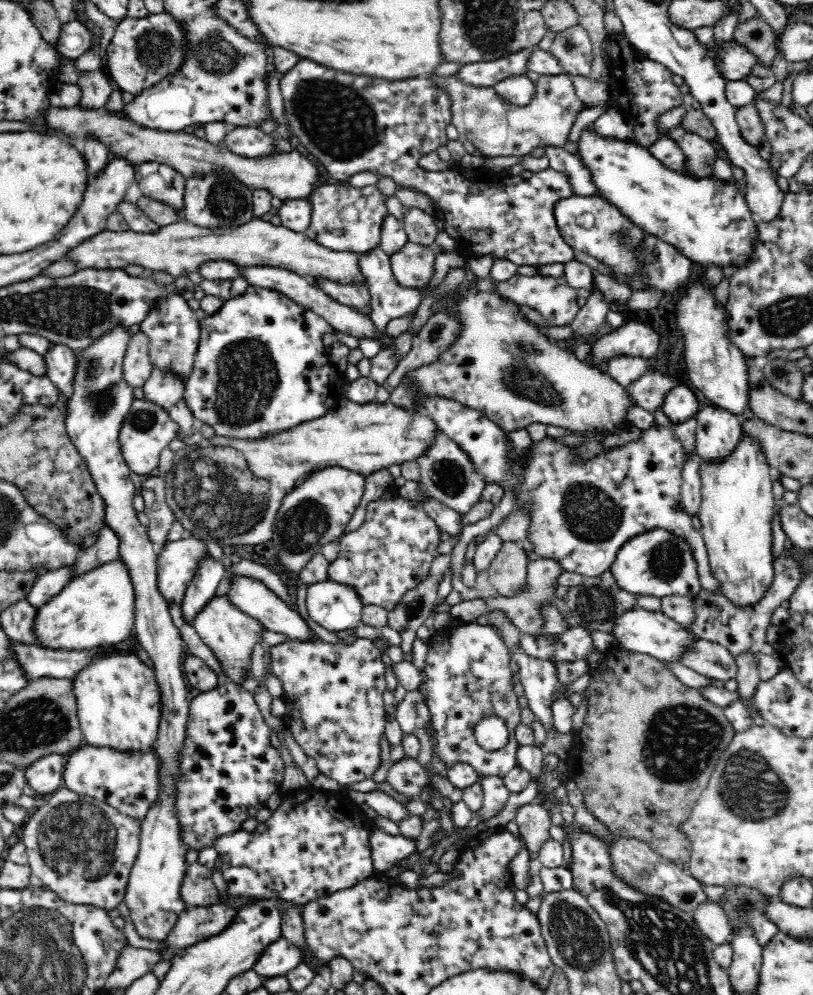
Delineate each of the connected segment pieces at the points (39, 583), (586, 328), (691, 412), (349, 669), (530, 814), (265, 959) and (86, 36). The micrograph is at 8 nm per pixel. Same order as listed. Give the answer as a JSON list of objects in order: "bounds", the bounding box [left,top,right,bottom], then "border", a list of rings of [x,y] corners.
[{"bounds":[24,567,71,608],"border":[[[68,567],[43,572],[32,582],[30,592],[26,594],[26,598],[24,599],[33,607],[38,608],[45,602],[48,602],[54,594],[58,594],[61,588],[64,588],[71,579]]]},{"bounds":[573,280,609,336],"border":[[[592,280],[586,304],[579,308],[579,312],[573,322],[574,336],[586,336],[592,334],[604,324],[605,316],[609,312],[609,303],[604,299],[602,291]]]},{"bounds":[661,383,704,424],"border":[[[676,383],[672,390],[664,396],[661,409],[672,424],[682,424],[688,418],[697,416],[697,412],[704,405],[699,393],[686,383]]]},{"bounds":[268,638,387,787],"border":[[[368,638],[356,639],[348,644],[317,640],[288,639],[268,648],[272,657],[272,677],[277,677],[283,687],[286,703],[286,727],[290,728],[296,743],[307,756],[315,760],[320,774],[330,776],[341,787],[370,780],[381,766],[380,739],[385,735],[387,712],[383,694],[386,690],[385,664],[382,652]]]},{"bounds":[513,802,551,856],"border":[[[532,802],[525,806],[520,806],[515,813],[513,820],[516,821],[521,836],[525,840],[525,846],[532,856],[535,856],[540,846],[551,838],[548,833],[550,828],[550,815],[548,811],[539,804]]]},{"bounds":[254,937,302,978],"border":[[[281,937],[268,945],[255,962],[254,970],[265,978],[285,975],[302,963],[300,949]]]},{"bounds":[53,20,92,59],"border":[[[76,20],[70,22],[61,22],[60,36],[53,44],[58,54],[67,59],[75,59],[84,54],[86,48],[92,46],[92,33],[84,23]]]}]

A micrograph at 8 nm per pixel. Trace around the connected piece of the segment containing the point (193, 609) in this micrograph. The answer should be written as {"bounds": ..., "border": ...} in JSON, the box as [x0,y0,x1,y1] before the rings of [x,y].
{"bounds":[180,557,227,624],"border":[[[213,557],[204,559],[198,567],[197,573],[190,581],[182,602],[180,602],[182,618],[188,624],[193,624],[195,616],[208,604],[216,592],[216,587],[227,574],[222,563]]]}

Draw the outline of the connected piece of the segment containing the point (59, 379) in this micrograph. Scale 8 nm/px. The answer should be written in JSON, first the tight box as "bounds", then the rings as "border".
{"bounds":[43,344,77,399],"border":[[[54,344],[43,359],[47,368],[45,375],[59,388],[64,399],[69,399],[73,393],[77,353],[66,345]]]}

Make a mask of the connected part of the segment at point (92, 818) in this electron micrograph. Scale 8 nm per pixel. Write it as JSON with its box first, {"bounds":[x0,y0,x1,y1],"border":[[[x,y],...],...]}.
{"bounds":[21,786,140,911],"border":[[[62,786],[48,796],[44,806],[31,811],[24,823],[21,841],[26,847],[31,873],[42,880],[44,887],[53,890],[63,901],[98,906],[110,911],[124,900],[128,876],[139,850],[140,833],[140,821],[130,819],[104,802]]]}

